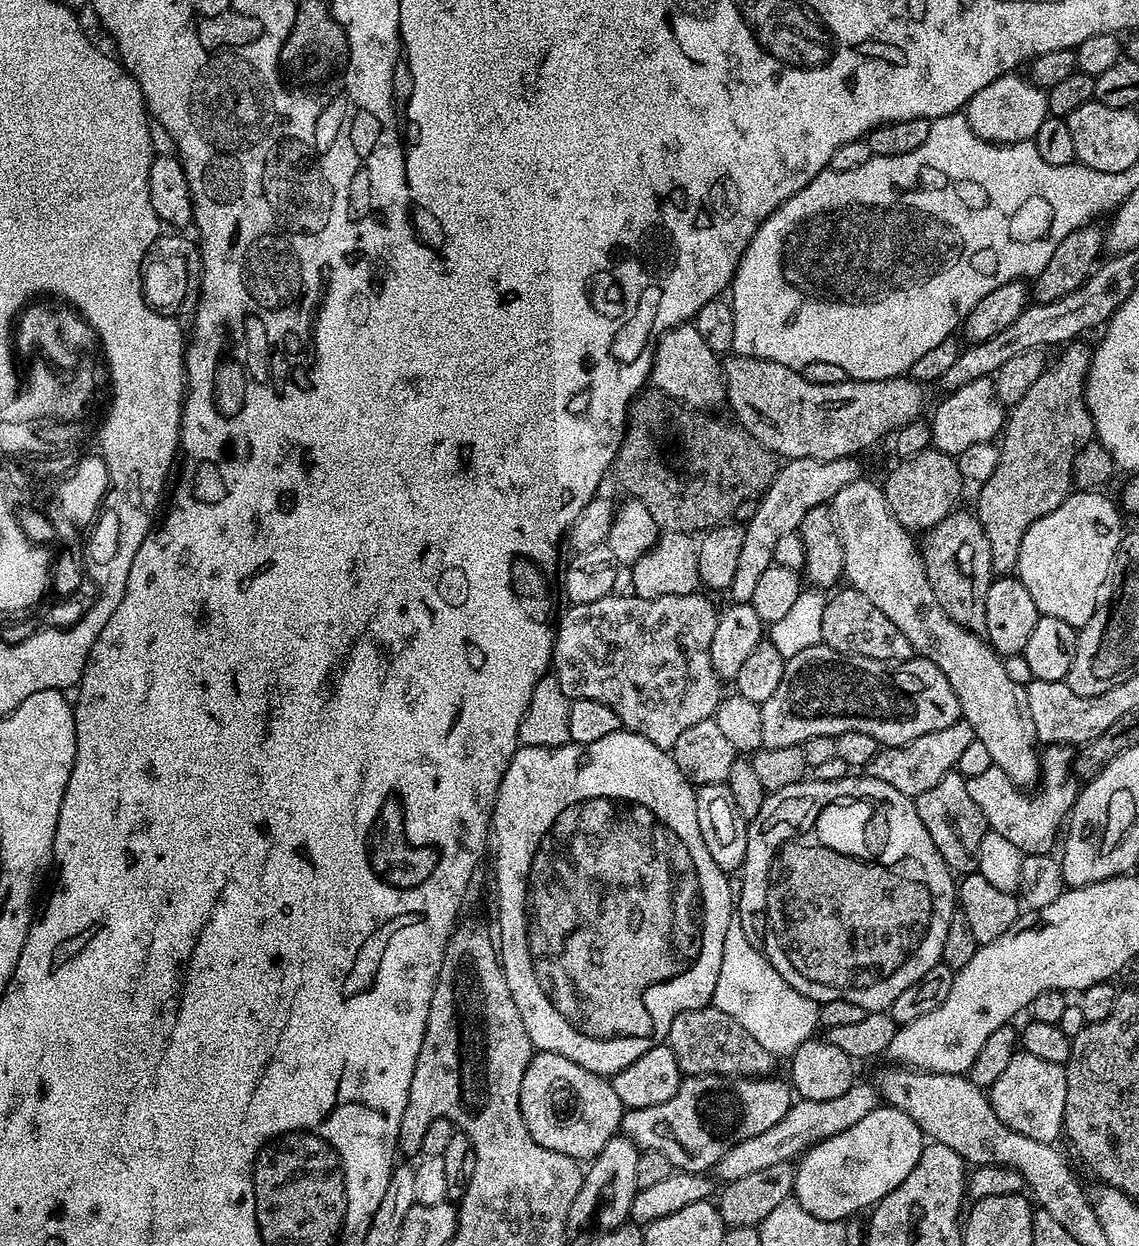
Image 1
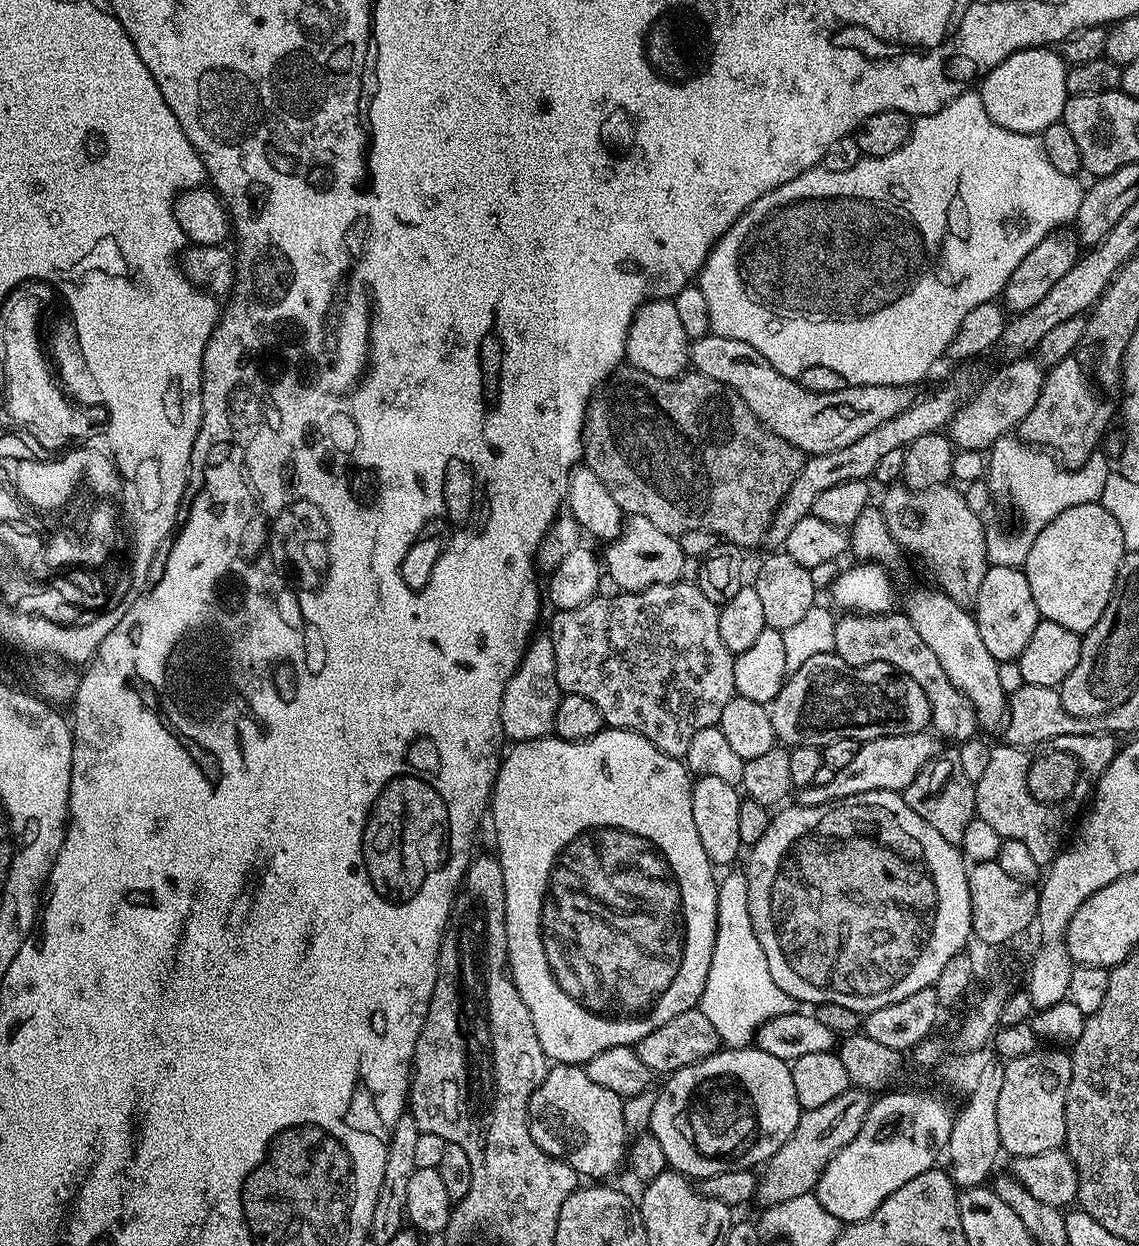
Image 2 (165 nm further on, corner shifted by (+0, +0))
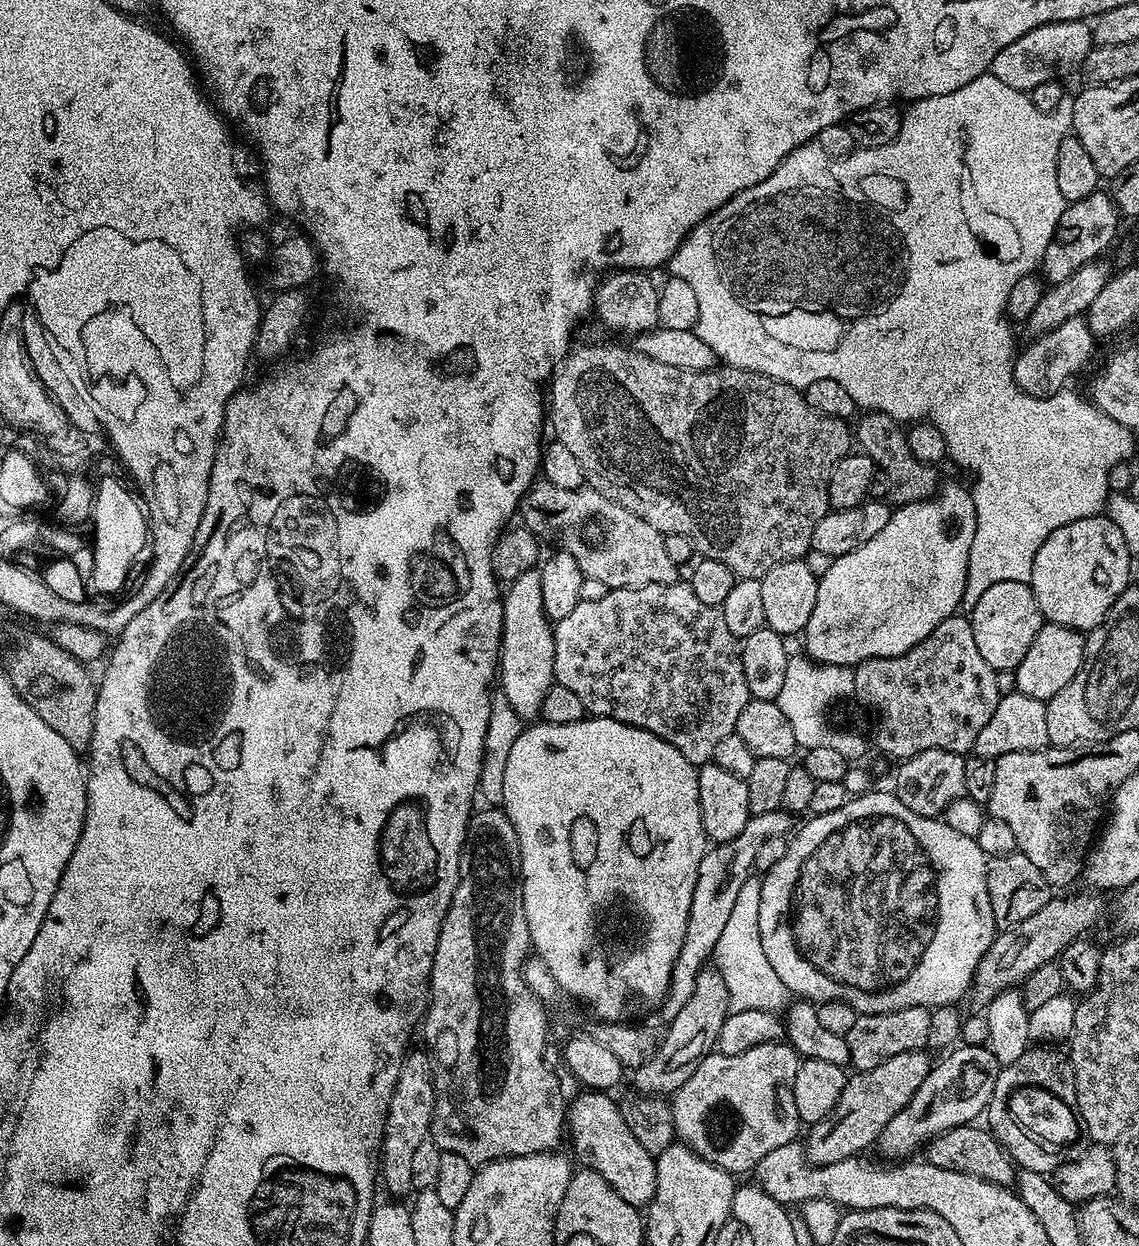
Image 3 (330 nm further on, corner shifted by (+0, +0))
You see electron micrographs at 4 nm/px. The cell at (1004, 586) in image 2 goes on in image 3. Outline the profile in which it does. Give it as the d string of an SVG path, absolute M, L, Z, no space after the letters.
M994 582L994 586L988 587L982 598L978 598L970 619L978 651L996 672L1015 672L1018 662L1026 658L1026 650L1030 650L1038 630L1046 622L1038 610L1031 583L1022 582Z

